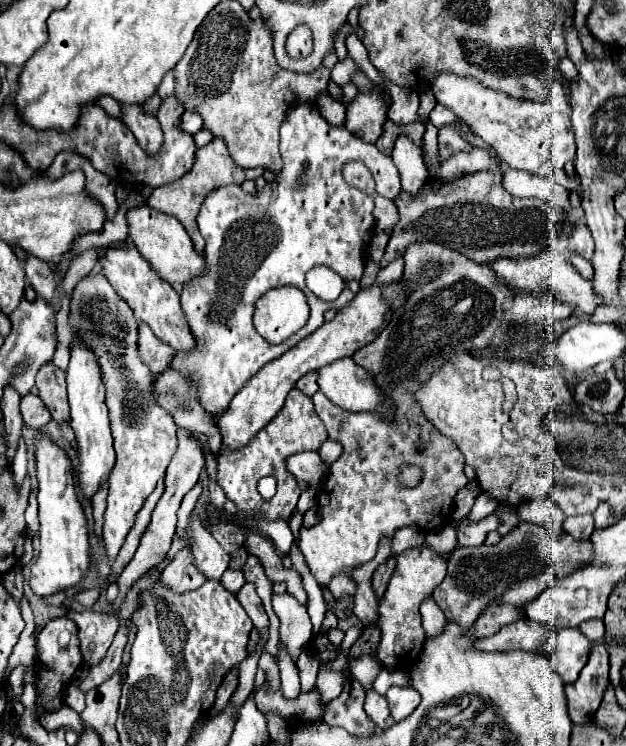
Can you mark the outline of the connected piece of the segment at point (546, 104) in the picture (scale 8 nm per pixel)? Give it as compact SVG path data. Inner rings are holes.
M558 70L554 72L554 82L548 86L548 96L540 102L512 98L504 92L486 88L476 78L462 78L456 74L440 74L432 82L430 90L434 92L438 104L450 108L462 122L466 122L470 130L490 144L510 168L550 178L570 190L576 186L564 172L564 164L574 158L576 144L570 124L572 108L564 98L562 76Z

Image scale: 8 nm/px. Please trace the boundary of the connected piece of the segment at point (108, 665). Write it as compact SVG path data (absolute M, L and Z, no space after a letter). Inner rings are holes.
M120 626L120 628L118 628L118 632L116 632L116 636L114 636L114 642L112 642L112 646L110 646L104 662L98 664L98 666L94 666L92 672L88 674L88 678L84 678L84 680L80 682L80 690L82 690L84 694L86 694L88 690L100 686L106 678L110 678L110 676L120 668L120 664L122 664L122 652L124 652L124 648L126 648L126 644L128 644L128 632L130 632L130 626Z

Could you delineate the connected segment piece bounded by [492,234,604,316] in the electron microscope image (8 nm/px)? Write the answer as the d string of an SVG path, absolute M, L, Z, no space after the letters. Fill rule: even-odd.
M558 234L554 238L548 238L546 250L540 252L538 256L524 259L500 258L492 262L492 268L500 280L504 280L520 290L528 290L528 292L536 292L536 294L554 290L556 294L560 294L560 298L566 304L574 304L574 308L592 316L598 308L604 306L604 300L600 300L600 296L596 296L596 292L592 288L592 280L584 280L580 276L580 272L570 264L568 243L566 237Z

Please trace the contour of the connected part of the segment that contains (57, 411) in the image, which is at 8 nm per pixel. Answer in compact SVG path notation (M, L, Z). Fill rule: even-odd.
M52 362L42 366L36 376L38 396L44 406L50 410L56 422L70 422L70 408L66 396L66 372L56 368Z

